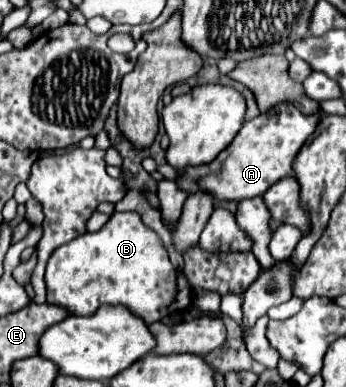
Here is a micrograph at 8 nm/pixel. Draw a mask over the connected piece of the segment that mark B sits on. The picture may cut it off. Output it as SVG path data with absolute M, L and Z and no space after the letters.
M127 211L127 213L113 213L109 221L95 233L83 233L75 241L61 245L53 251L47 271L45 271L45 283L47 283L47 301L65 307L71 315L93 315L99 305L111 303L111 305L125 305L135 315L143 317L145 323L155 323L163 315L169 313L171 303L177 299L177 293L187 287L191 289L187 277L175 269L169 261L169 255L157 237L153 229L149 229L139 213Z

